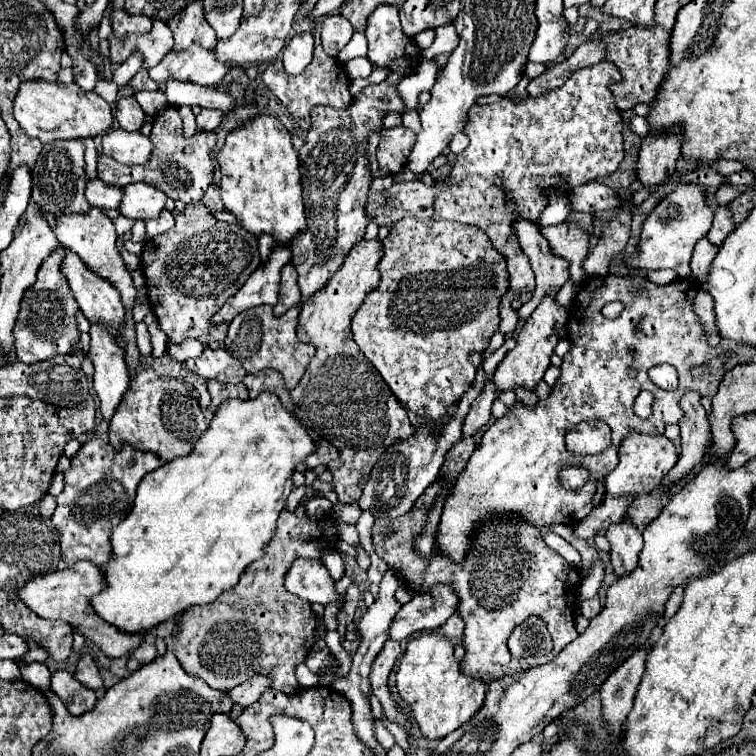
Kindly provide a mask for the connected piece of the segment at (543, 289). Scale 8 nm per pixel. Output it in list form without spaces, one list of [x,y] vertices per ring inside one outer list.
[[[516,219],[514,233],[522,251],[532,263],[532,271],[536,273],[534,297],[516,309],[520,319],[528,319],[530,313],[538,307],[538,301],[544,297],[544,293],[558,291],[570,279],[570,261],[552,255],[548,242],[542,235],[542,227],[536,221]]]

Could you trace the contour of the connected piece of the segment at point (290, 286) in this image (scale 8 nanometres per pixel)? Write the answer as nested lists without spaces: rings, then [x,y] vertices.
[[[288,263],[282,269],[282,285],[280,285],[280,295],[278,295],[274,313],[282,315],[292,305],[298,305],[300,299],[302,297],[300,297],[300,287],[298,287],[298,273],[296,273],[296,267],[292,263]]]

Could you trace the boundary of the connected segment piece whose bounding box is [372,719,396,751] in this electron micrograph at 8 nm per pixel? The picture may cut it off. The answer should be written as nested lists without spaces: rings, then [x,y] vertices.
[[[374,719],[372,723],[374,723],[374,729],[376,729],[376,739],[380,741],[380,745],[384,745],[386,751],[390,751],[390,749],[396,745],[394,735],[386,729],[386,725],[384,725],[380,719]]]

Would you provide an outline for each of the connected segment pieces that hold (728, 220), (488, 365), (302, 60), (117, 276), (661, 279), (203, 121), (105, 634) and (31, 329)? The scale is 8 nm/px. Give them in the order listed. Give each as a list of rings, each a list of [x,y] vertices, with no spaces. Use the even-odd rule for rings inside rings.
[[[728,203],[726,205],[718,205],[716,207],[716,211],[714,211],[714,225],[712,225],[712,229],[710,229],[710,233],[708,233],[708,239],[710,239],[710,243],[714,243],[714,245],[722,245],[722,241],[732,233],[732,229],[734,229],[734,221],[732,221],[732,211],[730,211],[730,207],[728,207]]]
[[[506,339],[506,343],[500,347],[500,349],[496,349],[486,361],[484,361],[484,371],[486,371],[486,379],[490,377],[490,373],[494,373],[494,369],[496,369],[496,365],[502,361],[502,357],[510,351],[514,347],[514,339]]]
[[[310,31],[304,33],[296,33],[284,47],[284,69],[290,75],[300,75],[308,63],[312,61],[312,51],[314,51],[314,39]]]
[[[90,207],[88,213],[60,213],[60,217],[54,217],[54,225],[52,225],[52,231],[56,235],[56,239],[70,251],[74,251],[96,275],[108,279],[122,295],[122,303],[126,307],[126,327],[122,331],[124,335],[124,341],[126,341],[126,347],[124,347],[124,353],[126,353],[126,365],[128,369],[132,371],[134,367],[138,367],[140,363],[140,353],[138,353],[138,347],[136,347],[136,333],[134,333],[134,321],[132,321],[132,307],[134,307],[134,297],[136,297],[136,287],[132,283],[132,277],[130,273],[126,271],[124,263],[122,263],[122,257],[116,249],[116,231],[114,231],[114,225],[112,225],[112,219],[104,213],[104,209],[100,207]]]
[[[673,269],[650,270],[647,277],[657,285],[667,285],[677,279],[677,273]]]
[[[202,109],[198,115],[196,115],[196,125],[198,125],[198,131],[214,131],[220,121],[222,121],[222,115],[220,111],[212,111],[212,109]]]
[[[78,561],[74,567],[64,571],[54,571],[48,575],[40,575],[36,579],[30,579],[26,587],[20,591],[20,599],[40,617],[44,619],[60,619],[68,621],[72,627],[80,629],[84,637],[94,641],[108,657],[122,657],[132,653],[142,645],[148,631],[144,633],[124,633],[116,629],[114,625],[106,625],[106,621],[94,613],[90,599],[106,589],[106,577],[104,571],[98,565],[92,565],[90,561]]]
[[[58,245],[58,249],[40,265],[36,283],[24,291],[14,329],[14,353],[22,363],[48,361],[54,355],[74,355],[74,347],[80,339],[76,323],[80,307],[72,297],[68,281],[60,273],[62,259],[64,259],[64,247]]]

